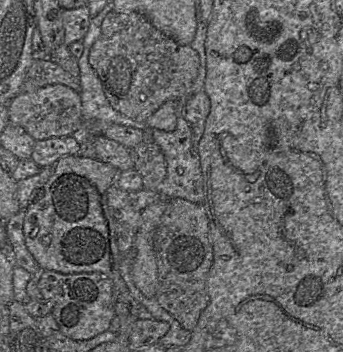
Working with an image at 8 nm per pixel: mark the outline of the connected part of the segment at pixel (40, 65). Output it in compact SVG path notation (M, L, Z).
M34 60L29 67L21 92L33 92L48 85L61 84L80 93L80 79L51 60Z

